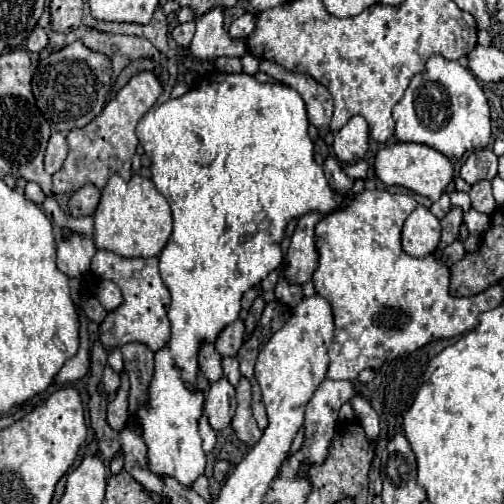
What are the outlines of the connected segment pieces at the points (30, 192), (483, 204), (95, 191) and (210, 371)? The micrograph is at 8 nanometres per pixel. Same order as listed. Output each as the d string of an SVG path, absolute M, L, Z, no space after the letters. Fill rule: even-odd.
M27 182L27 186L25 186L25 196L27 196L31 202L35 202L37 206L41 206L43 200L45 200L43 190L41 190L35 182Z
M477 182L473 184L471 192L471 204L477 212L483 212L483 214L493 214L497 204L493 200L493 194L491 194L491 182Z
M87 184L71 196L69 210L71 216L93 216L101 200L101 190L95 184Z
M201 342L201 346L199 346L199 368L207 376L209 382L215 382L223 376L221 354L215 350L215 346L211 342Z

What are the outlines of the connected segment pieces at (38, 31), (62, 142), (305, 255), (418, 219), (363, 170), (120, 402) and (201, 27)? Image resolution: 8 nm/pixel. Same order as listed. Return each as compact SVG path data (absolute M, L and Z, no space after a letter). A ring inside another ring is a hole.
M37 26L27 38L27 48L31 52L41 52L47 44L49 44L49 38L47 38L47 34L45 34L45 30L41 26Z
M53 132L45 154L45 172L55 174L63 166L65 158L67 158L67 140L61 132Z
M307 212L299 218L295 234L289 244L289 266L285 270L289 282L305 284L311 280L313 272L319 266L319 252L315 246L315 224L323 220L327 214L321 212Z
M417 206L403 226L401 234L403 250L417 258L427 256L435 252L439 238L441 238L441 224L435 218L435 214L431 214L431 210L425 206Z
M359 160L357 164L353 164L353 166L347 166L347 168L345 168L345 172L347 172L347 176L349 176L349 178L357 180L357 178L365 178L365 174L367 174L367 168L369 168L369 164L367 164L365 160Z
M123 370L121 372L121 388L117 390L115 398L107 406L107 422L115 430L123 430L129 422L127 400L129 400L129 374L127 374L127 370Z
M215 6L203 16L197 18L197 32L189 46L191 54L201 60L213 60L219 56L237 56L241 58L247 48L245 42L235 42L223 28L225 8Z

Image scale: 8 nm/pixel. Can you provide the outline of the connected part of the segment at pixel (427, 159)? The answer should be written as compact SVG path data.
M397 142L393 146L387 146L379 150L375 158L375 172L379 180L387 186L405 186L417 194L423 194L431 200L439 200L439 196L445 192L447 184L453 180L453 164L451 160L441 154L439 150L425 146L425 144L405 144Z

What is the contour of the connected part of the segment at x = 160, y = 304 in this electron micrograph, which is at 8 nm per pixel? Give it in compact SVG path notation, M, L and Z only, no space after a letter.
M99 250L91 262L91 270L107 280L113 280L123 292L123 304L109 312L105 322L101 324L101 342L103 346L115 348L117 344L139 342L151 348L153 352L163 350L171 340L171 322L167 318L167 310L171 304L169 290L159 274L157 258L123 258L107 250Z

